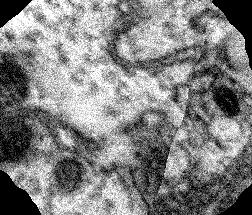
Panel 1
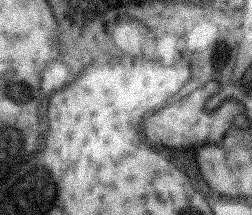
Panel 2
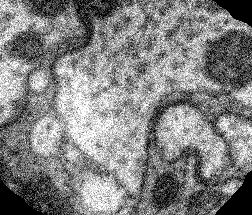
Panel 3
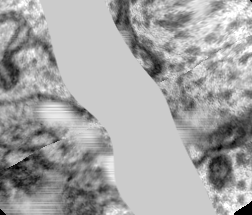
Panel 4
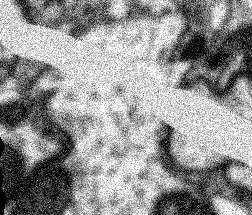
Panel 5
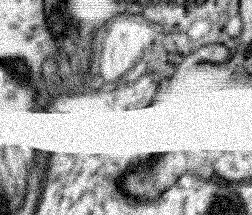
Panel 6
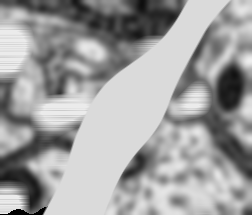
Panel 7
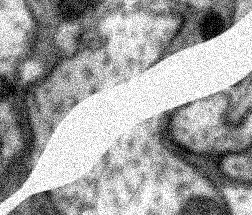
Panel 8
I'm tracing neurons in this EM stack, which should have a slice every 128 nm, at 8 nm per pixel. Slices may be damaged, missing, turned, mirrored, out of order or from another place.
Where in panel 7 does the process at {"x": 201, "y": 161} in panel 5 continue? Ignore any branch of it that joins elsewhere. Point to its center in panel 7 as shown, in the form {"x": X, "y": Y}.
{"x": 28, "y": 94}

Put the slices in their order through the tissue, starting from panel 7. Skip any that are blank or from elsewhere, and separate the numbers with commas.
7, 6, 4, 1, 2, 8, 3, 5

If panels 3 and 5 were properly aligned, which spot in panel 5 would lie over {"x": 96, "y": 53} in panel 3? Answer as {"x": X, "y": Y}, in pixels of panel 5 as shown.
{"x": 83, "y": 145}

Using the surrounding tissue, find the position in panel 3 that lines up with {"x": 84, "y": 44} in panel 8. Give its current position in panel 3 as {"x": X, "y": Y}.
{"x": 72, "y": 138}

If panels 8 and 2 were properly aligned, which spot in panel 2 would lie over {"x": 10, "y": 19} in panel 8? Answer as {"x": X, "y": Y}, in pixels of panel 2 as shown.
{"x": 29, "y": 20}

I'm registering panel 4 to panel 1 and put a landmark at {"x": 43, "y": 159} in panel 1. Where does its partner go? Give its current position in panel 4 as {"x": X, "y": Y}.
{"x": 249, "y": 161}

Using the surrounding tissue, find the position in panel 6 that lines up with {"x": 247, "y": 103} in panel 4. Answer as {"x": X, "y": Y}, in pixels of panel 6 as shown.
{"x": 44, "y": 205}

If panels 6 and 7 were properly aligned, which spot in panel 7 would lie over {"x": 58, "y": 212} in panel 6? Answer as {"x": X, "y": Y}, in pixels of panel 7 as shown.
{"x": 214, "y": 185}

